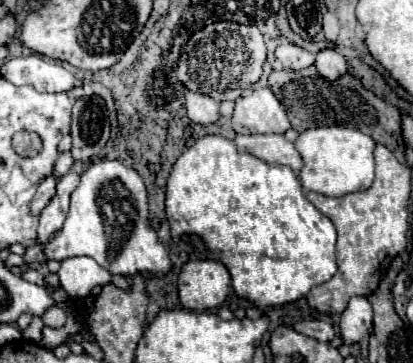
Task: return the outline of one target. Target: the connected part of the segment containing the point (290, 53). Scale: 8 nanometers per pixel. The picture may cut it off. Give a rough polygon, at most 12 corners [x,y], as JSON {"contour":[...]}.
{"contour":[[278,45],[274,55],[290,71],[310,67],[314,55],[292,45]]}

